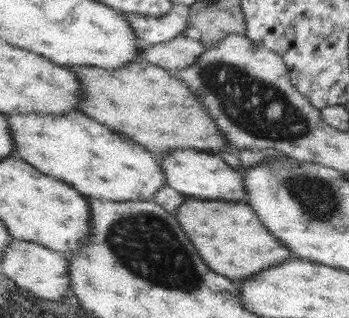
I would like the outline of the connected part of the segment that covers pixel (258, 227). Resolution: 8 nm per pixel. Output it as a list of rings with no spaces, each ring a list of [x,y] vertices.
[[[186,197],[177,219],[199,249],[204,262],[233,281],[251,279],[256,273],[296,257],[260,220],[258,213],[244,201],[225,201]]]

